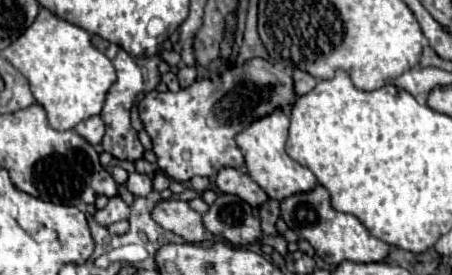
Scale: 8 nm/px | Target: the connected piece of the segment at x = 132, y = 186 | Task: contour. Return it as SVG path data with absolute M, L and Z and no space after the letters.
M130 174L128 176L128 182L126 182L126 188L134 194L134 196L148 196L152 192L152 180L146 176L146 174Z

